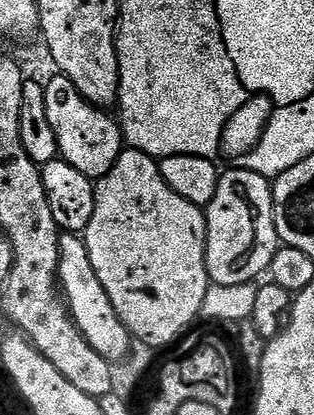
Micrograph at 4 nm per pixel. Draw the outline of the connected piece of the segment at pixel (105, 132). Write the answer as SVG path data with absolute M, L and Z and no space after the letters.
M54 75L50 81L44 82L47 99L47 119L51 119L51 127L55 127L57 151L60 160L71 163L83 175L100 179L115 167L123 148L123 134L116 116L102 106L93 105L71 83L71 79Z

